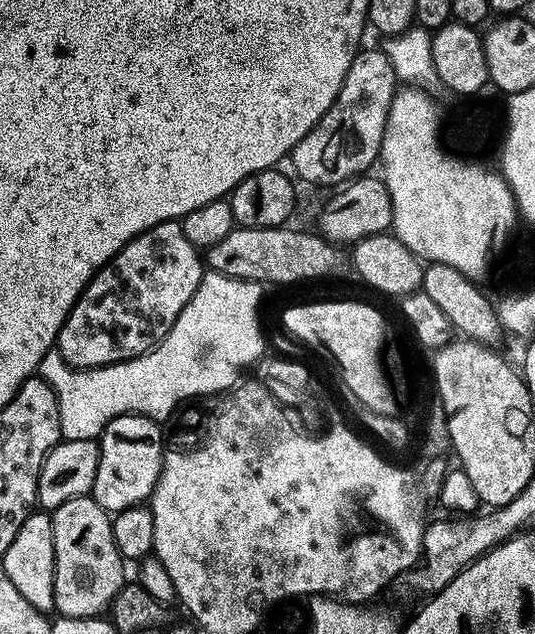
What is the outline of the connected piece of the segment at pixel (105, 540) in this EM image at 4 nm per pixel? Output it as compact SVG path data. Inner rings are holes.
M92 496L68 500L50 514L52 544L56 544L54 610L64 618L105 615L124 585L124 559L118 550L111 515Z

